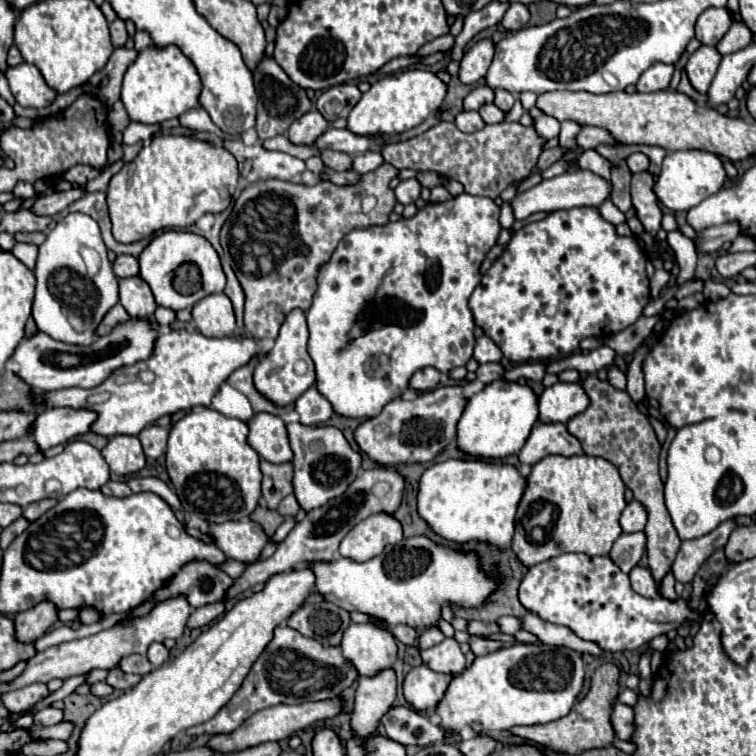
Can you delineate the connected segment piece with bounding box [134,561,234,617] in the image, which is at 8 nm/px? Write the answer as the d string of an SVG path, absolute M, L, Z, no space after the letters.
M190 561L170 579L168 587L162 587L154 593L152 603L144 603L136 607L134 615L140 617L140 613L148 613L148 609L152 609L156 601L162 601L164 597L172 597L172 593L188 593L188 603L192 607L226 601L226 591L232 585L234 585L234 579L230 579L224 571L216 569L212 563Z

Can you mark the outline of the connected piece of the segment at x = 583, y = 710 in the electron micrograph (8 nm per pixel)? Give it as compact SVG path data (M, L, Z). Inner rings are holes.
M612 663L600 665L592 675L592 685L588 695L572 707L572 713L568 717L562 717L552 723L544 725L530 725L530 727L512 727L510 733L526 739L528 743L552 749L554 753L566 753L566 755L578 755L588 749L600 749L614 741L612 725L610 725L610 713L612 713L612 699L618 697L618 667Z

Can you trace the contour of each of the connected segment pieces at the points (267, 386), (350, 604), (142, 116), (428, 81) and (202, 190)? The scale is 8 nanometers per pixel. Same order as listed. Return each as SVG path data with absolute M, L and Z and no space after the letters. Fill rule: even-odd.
M294 309L284 325L280 327L280 335L276 339L276 345L270 353L266 353L260 363L254 367L254 387L260 395L264 395L268 401L272 401L276 407L284 407L284 405L290 405L296 401L296 397L300 397L310 385L314 385L316 381L316 373L314 373L314 365L312 365L312 359L308 357L306 353L306 341L308 341L308 327L306 327L306 315L304 311L300 309ZM296 361L306 361L308 369L304 375L298 375L294 371L294 363Z
M428 537L402 539L366 563L354 563L350 559L338 559L334 563L314 561L310 569L316 577L314 587L326 601L346 611L380 617L390 627L398 623L414 629L436 627L444 601L478 607L496 589L496 581L480 571L476 553L458 553L432 543Z
M168 45L164 49L148 47L138 53L138 59L128 67L122 85L122 103L132 121L156 125L182 113L194 109L198 105L198 97L202 91L202 83L198 77L196 67L180 49Z
M406 69L378 79L356 103L346 119L346 129L354 135L390 137L420 125L428 115L436 113L446 97L446 85L438 75L422 69Z
M186 135L154 137L132 163L124 163L108 185L112 235L118 243L136 243L160 229L190 227L204 213L224 211L232 201L236 183L236 159L224 147L216 149Z

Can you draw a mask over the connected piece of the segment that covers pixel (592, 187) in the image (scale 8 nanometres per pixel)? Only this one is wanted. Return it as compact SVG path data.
M574 169L564 175L546 179L540 185L536 185L524 193L518 193L510 201L510 207L512 207L514 219L524 221L526 217L530 217L534 213L552 213L558 209L574 209L574 207L598 207L608 199L610 193L612 193L612 183L608 183L608 179L604 179L592 171Z

